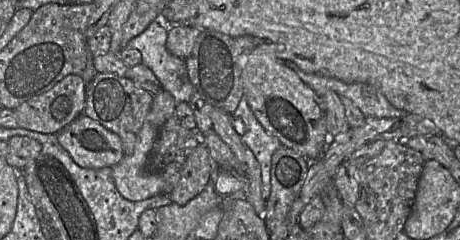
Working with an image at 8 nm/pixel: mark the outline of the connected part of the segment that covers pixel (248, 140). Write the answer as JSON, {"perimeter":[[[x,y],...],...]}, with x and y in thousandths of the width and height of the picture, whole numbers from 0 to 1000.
{"perimeter":[[[526,400],[507,488],[526,496],[530,554],[522,563],[530,600],[548,629],[567,708],[570,821],[583,829],[589,792],[587,700],[589,658],[598,625],[611,604],[607,583],[585,558],[563,513],[546,463],[537,408]]]}

